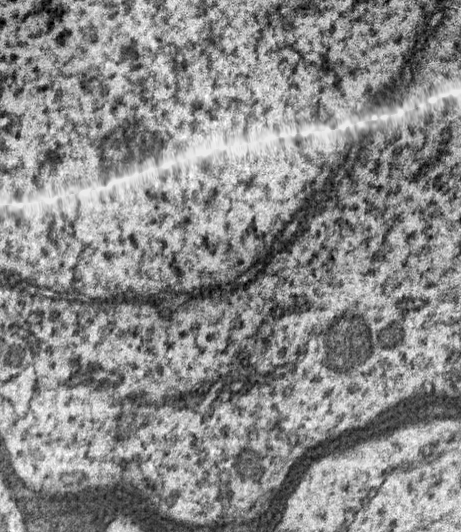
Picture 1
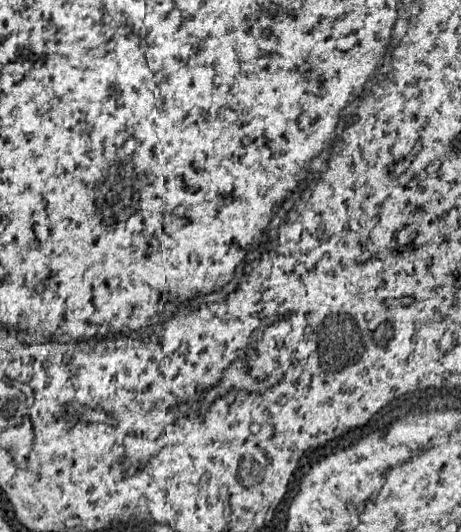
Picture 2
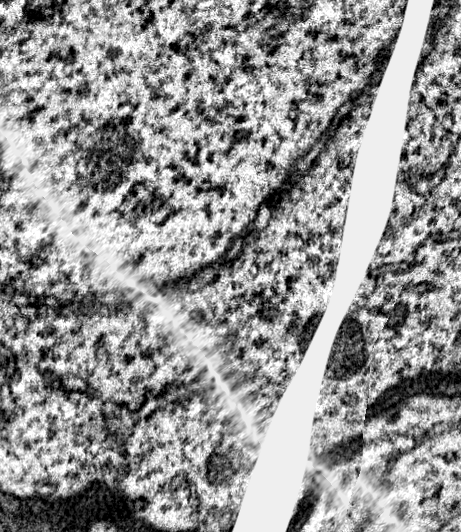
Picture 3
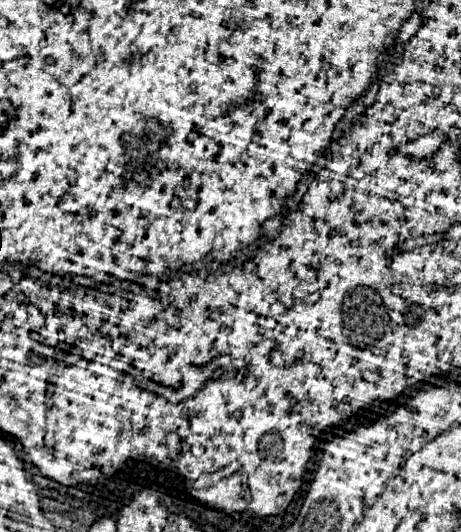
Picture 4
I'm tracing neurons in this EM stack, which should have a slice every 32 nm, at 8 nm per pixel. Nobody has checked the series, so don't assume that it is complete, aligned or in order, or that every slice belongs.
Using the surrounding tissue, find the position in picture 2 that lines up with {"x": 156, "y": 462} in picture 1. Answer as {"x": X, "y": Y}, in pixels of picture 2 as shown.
{"x": 159, "y": 501}

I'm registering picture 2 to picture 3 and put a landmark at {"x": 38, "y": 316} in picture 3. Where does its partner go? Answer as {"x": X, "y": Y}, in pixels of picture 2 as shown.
{"x": 55, "y": 349}

